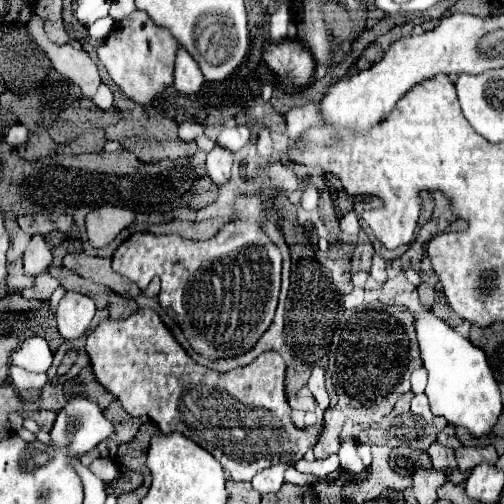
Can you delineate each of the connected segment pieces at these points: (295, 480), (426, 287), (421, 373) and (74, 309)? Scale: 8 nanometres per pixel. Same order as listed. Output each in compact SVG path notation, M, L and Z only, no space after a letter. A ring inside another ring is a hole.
M294 468L286 470L284 480L286 480L286 482L292 482L292 484L316 484L316 482L318 482L316 476L312 476L312 474L300 474L300 472L296 472Z
M422 282L418 288L418 296L420 296L420 302L422 302L422 306L426 306L426 308L430 308L432 304L434 304L434 286L432 284L426 284L426 282Z
M421 366L412 372L410 377L411 390L414 394L423 393L427 383L426 369Z
M66 292L56 308L60 334L68 340L80 338L88 330L94 312L96 306L90 296L84 296L80 292Z

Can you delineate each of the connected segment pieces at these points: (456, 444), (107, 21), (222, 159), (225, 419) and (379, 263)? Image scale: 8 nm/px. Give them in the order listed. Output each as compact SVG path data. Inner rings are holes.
M446 426L446 428L438 434L438 442L440 442L442 446L452 448L452 450L456 450L456 448L460 448L460 446L462 446L462 444L460 444L460 440L456 438L456 428L454 428L454 426Z
M106 16L106 18L98 19L97 22L87 26L87 32L92 38L105 39L112 28L114 28L114 20L111 16Z
M216 146L206 160L206 170L212 182L222 188L230 180L230 168L232 168L232 152Z
M140 308L124 320L108 318L100 322L100 326L86 338L86 352L96 380L122 402L128 414L148 416L164 434L180 432L194 440L208 450L236 482L252 480L260 470L274 464L298 462L318 440L314 434L296 428L290 418L290 406L284 392L286 366L278 352L264 352L250 366L218 374L210 368L196 366L152 308Z
M376 252L372 256L372 272L370 274L372 274L372 278L376 278L380 282L386 280L386 260L380 254L376 254Z

